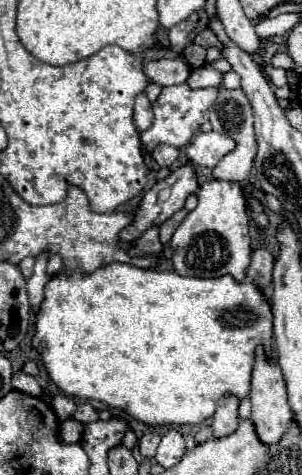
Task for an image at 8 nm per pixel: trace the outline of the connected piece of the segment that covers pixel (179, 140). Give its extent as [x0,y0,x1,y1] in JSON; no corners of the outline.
[141,83,219,153]

